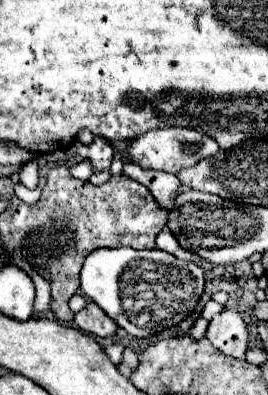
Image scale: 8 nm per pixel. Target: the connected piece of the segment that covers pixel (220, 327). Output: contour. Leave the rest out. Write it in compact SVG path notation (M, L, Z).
M225 308L221 314L213 316L205 336L223 354L245 360L245 352L249 348L249 332L237 310Z

